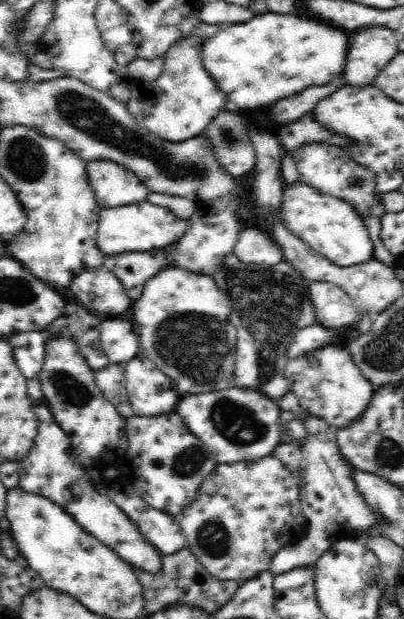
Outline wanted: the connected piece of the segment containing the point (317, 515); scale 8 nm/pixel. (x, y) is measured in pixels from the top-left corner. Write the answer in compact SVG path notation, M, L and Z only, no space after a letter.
M290 391L283 397L280 397L278 406L281 411L291 411L295 414L294 418L301 418L305 428L307 428L307 437L295 440L290 443L281 443L277 445L273 456L276 456L285 467L298 479L300 486L300 504L302 507L303 517L306 519L306 529L299 541L294 544L285 544L273 557L270 563L270 571L277 575L290 569L295 569L301 566L315 564L316 561L323 555L336 541L341 541L344 538L356 539L355 533L365 533L371 531L379 521L383 521L381 514L375 512L371 506L367 505L363 494L357 490L357 484L353 480L353 468L351 468L349 460L344 457L343 453L337 445L336 430L322 419L317 419L312 415L306 415L302 411L297 397Z

